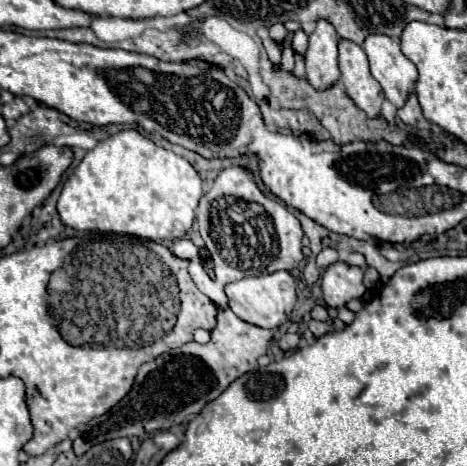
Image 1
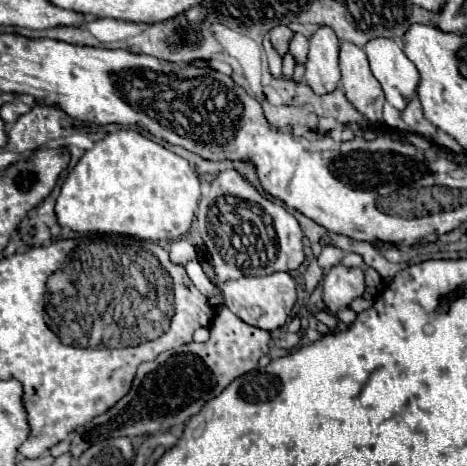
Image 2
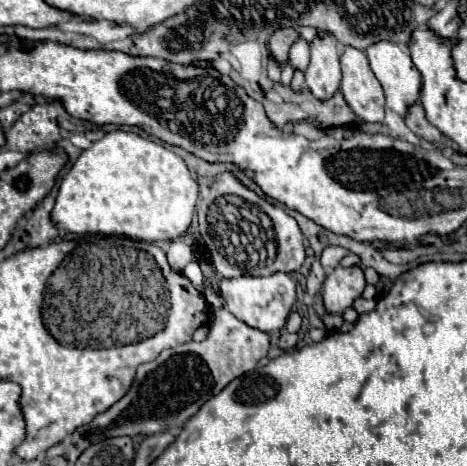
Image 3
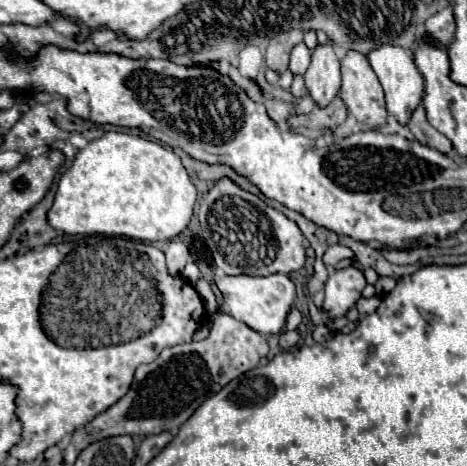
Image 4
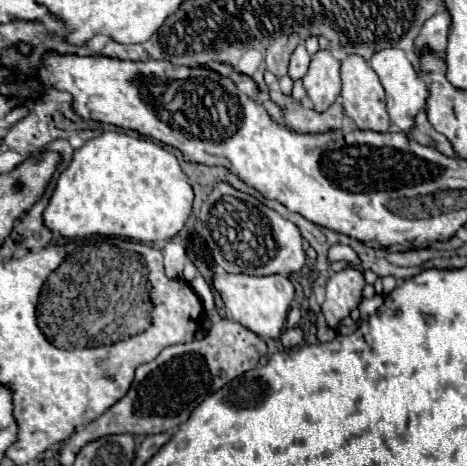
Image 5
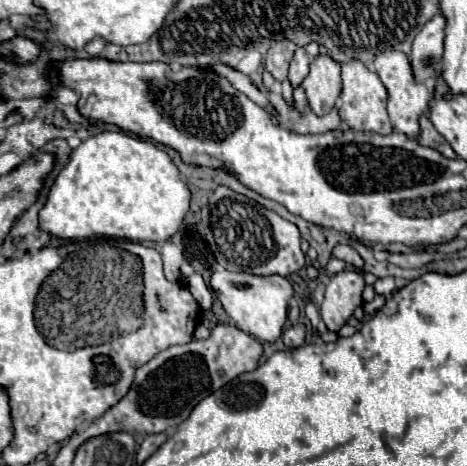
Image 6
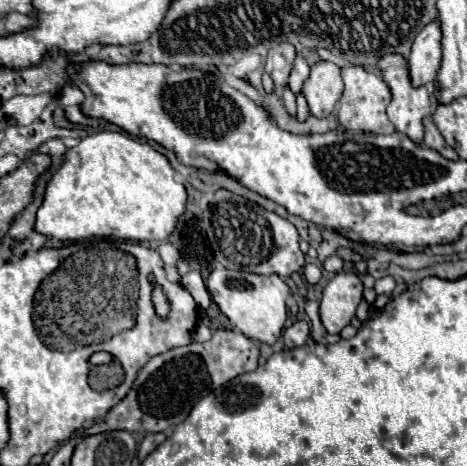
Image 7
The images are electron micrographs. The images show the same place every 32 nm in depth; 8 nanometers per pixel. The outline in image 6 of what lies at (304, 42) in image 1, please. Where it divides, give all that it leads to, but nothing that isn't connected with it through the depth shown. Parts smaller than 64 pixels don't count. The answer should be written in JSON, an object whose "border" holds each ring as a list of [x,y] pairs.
{"border":[[[298,48],[292,62],[290,62],[290,74],[288,74],[288,80],[292,84],[292,88],[298,88],[304,80],[304,76],[308,76],[308,54],[304,52],[304,48]]]}

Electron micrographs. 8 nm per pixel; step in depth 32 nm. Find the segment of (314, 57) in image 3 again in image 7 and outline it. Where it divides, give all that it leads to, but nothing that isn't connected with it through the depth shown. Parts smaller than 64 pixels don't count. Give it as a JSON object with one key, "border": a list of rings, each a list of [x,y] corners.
{"border":[[[320,60],[312,66],[310,78],[304,84],[304,96],[308,100],[310,114],[316,118],[328,118],[336,110],[336,102],[342,94],[340,68],[328,60]]]}

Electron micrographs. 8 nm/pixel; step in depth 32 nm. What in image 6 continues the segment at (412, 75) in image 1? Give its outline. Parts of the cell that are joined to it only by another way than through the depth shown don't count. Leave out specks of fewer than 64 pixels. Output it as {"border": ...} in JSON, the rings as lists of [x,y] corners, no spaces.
{"border":[[[384,52],[380,56],[376,56],[374,60],[374,68],[380,76],[380,80],[384,82],[384,86],[388,88],[388,116],[390,122],[394,124],[394,128],[398,132],[404,132],[410,138],[418,138],[420,136],[420,116],[430,112],[430,90],[426,88],[426,84],[420,84],[414,80],[412,76],[412,68],[408,62],[408,56],[402,52]]]}

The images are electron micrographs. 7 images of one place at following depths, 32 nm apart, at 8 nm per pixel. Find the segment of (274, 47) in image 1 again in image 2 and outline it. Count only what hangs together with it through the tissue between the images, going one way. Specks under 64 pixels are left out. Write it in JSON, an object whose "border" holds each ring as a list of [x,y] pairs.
{"border":[[[268,37],[263,40],[263,46],[267,55],[270,73],[274,78],[279,78],[282,75],[282,58],[274,50]]]}

